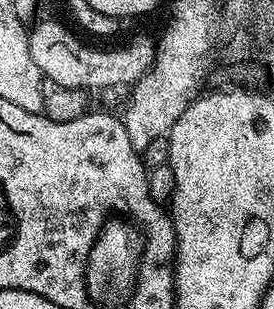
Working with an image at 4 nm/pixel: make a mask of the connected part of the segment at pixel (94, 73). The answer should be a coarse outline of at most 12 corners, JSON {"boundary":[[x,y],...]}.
{"boundary":[[60,22],[28,30],[41,75],[85,92],[128,88],[151,70],[153,39],[117,50]]}

